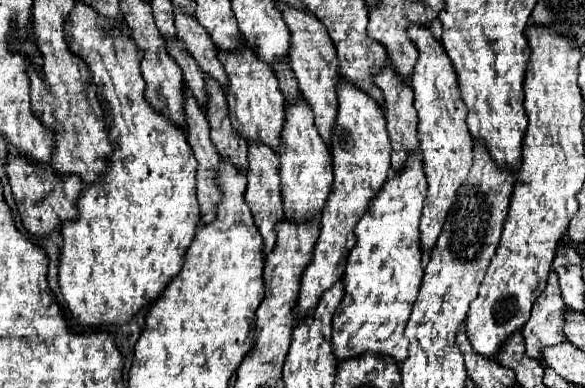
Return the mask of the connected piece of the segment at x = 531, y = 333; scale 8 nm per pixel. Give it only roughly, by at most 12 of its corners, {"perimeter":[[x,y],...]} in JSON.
{"perimeter":[[551,271],[521,329],[529,357],[565,341],[567,305]]}

